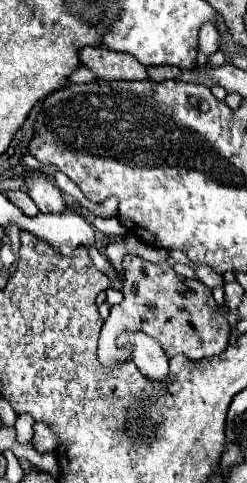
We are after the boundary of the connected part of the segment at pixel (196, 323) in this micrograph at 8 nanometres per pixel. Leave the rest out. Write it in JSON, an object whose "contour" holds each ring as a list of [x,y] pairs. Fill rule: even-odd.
{"contour":[[[127,255],[123,259],[123,295],[125,299],[111,307],[111,315],[103,323],[99,337],[99,361],[105,367],[115,367],[131,361],[129,349],[117,347],[117,337],[121,333],[141,331],[157,339],[167,357],[183,353],[191,359],[207,359],[219,355],[229,345],[231,327],[215,311],[215,299],[211,289],[197,279],[187,279],[177,275],[167,263],[153,265],[141,257]]]}

